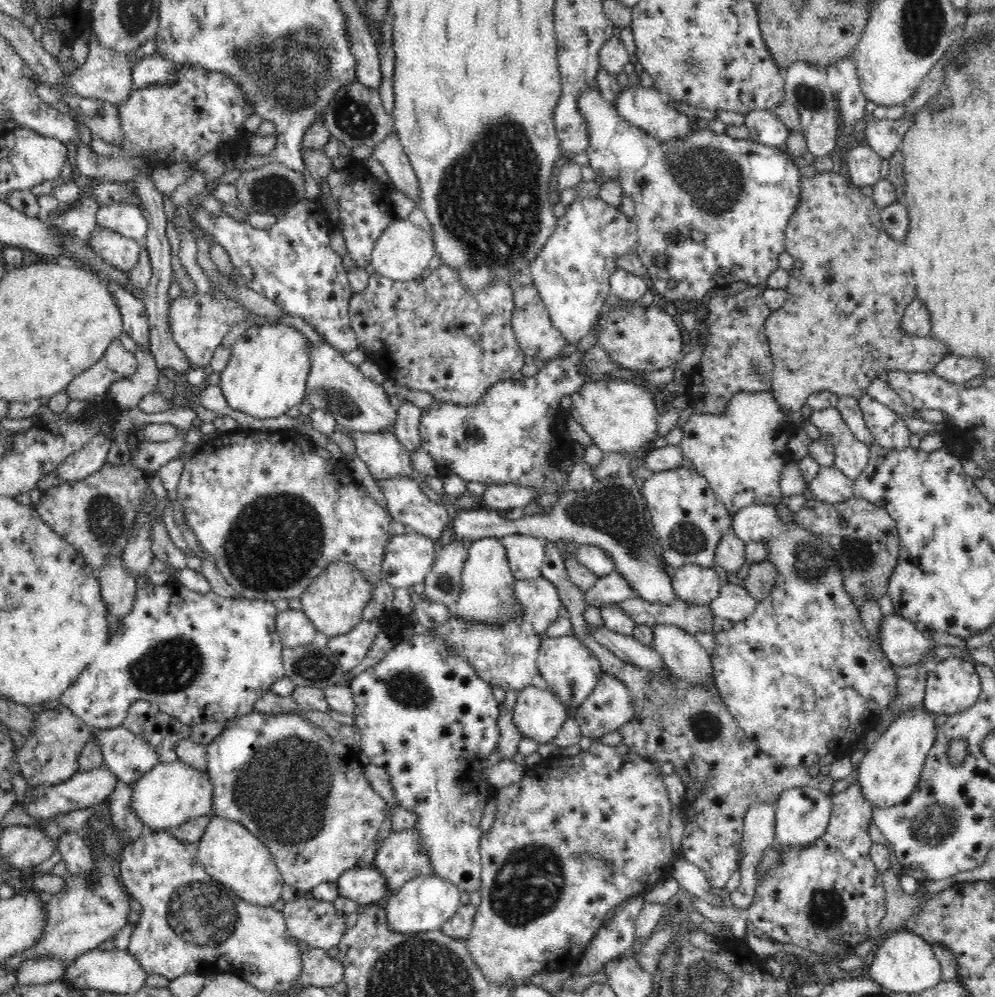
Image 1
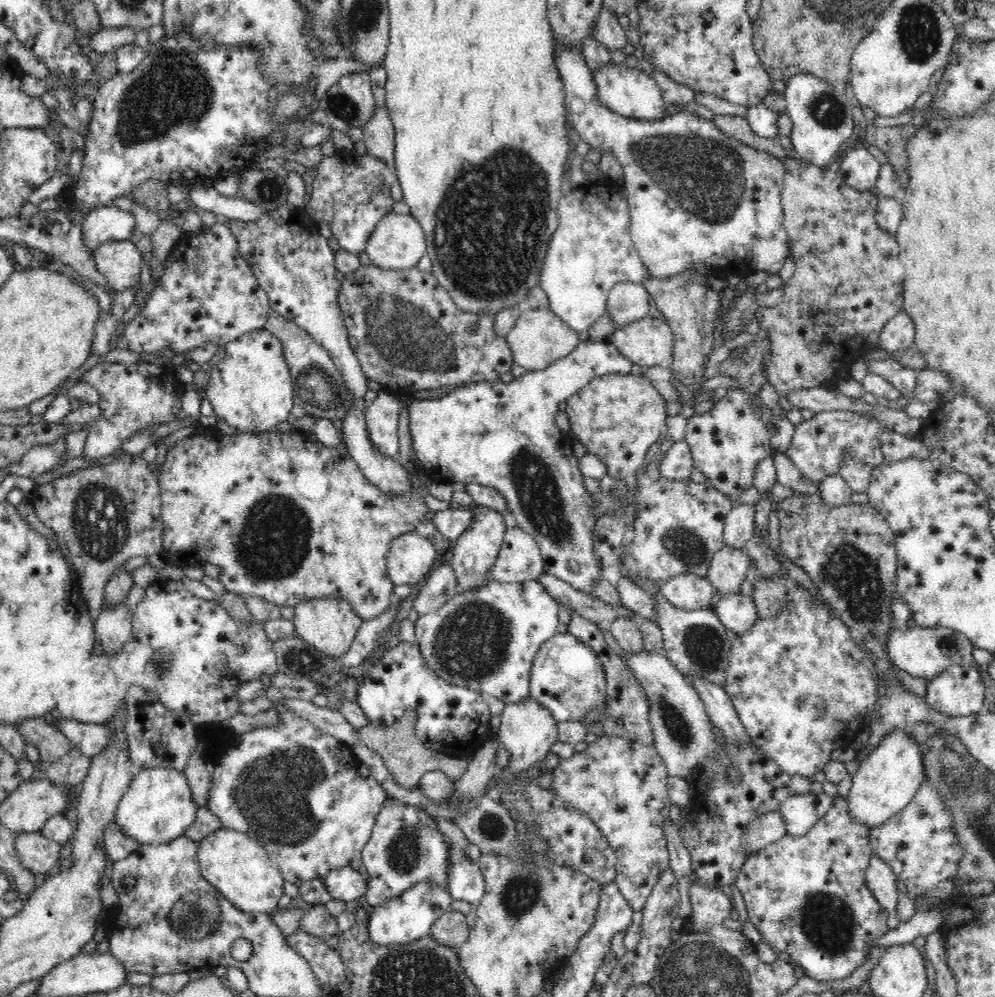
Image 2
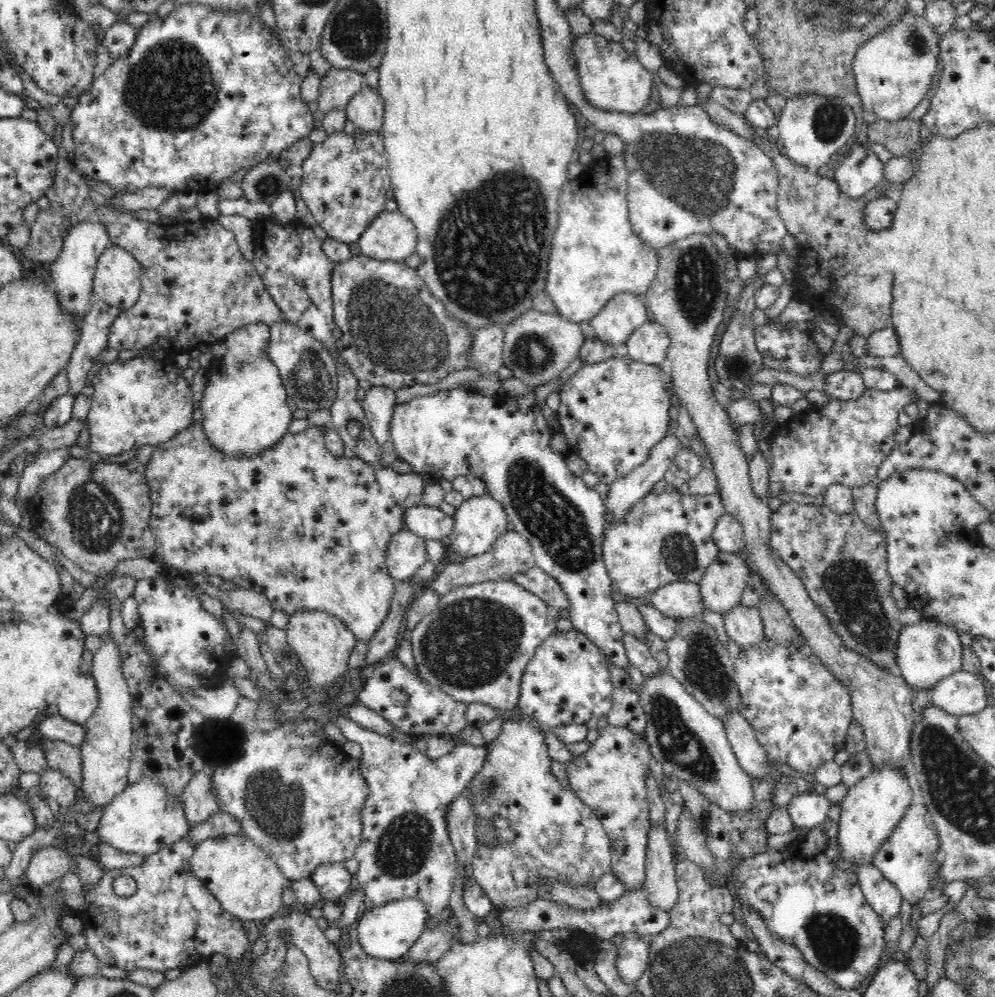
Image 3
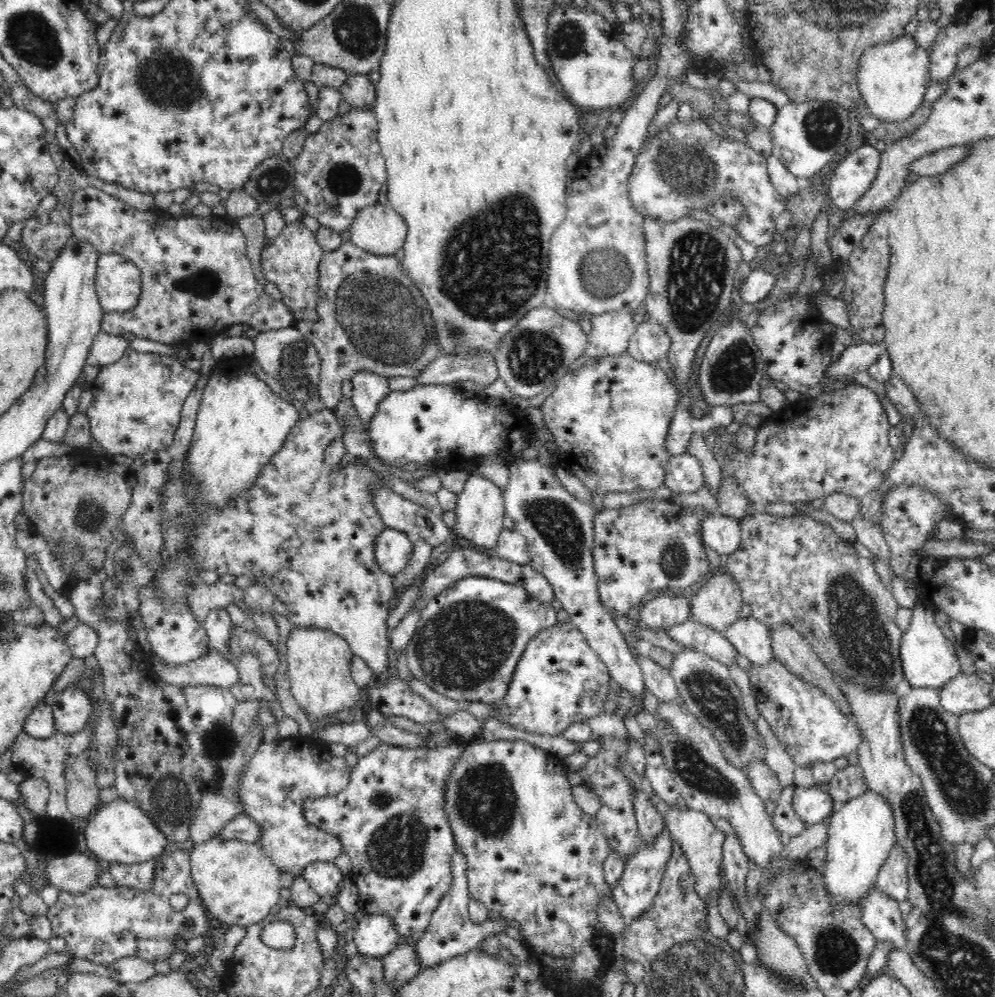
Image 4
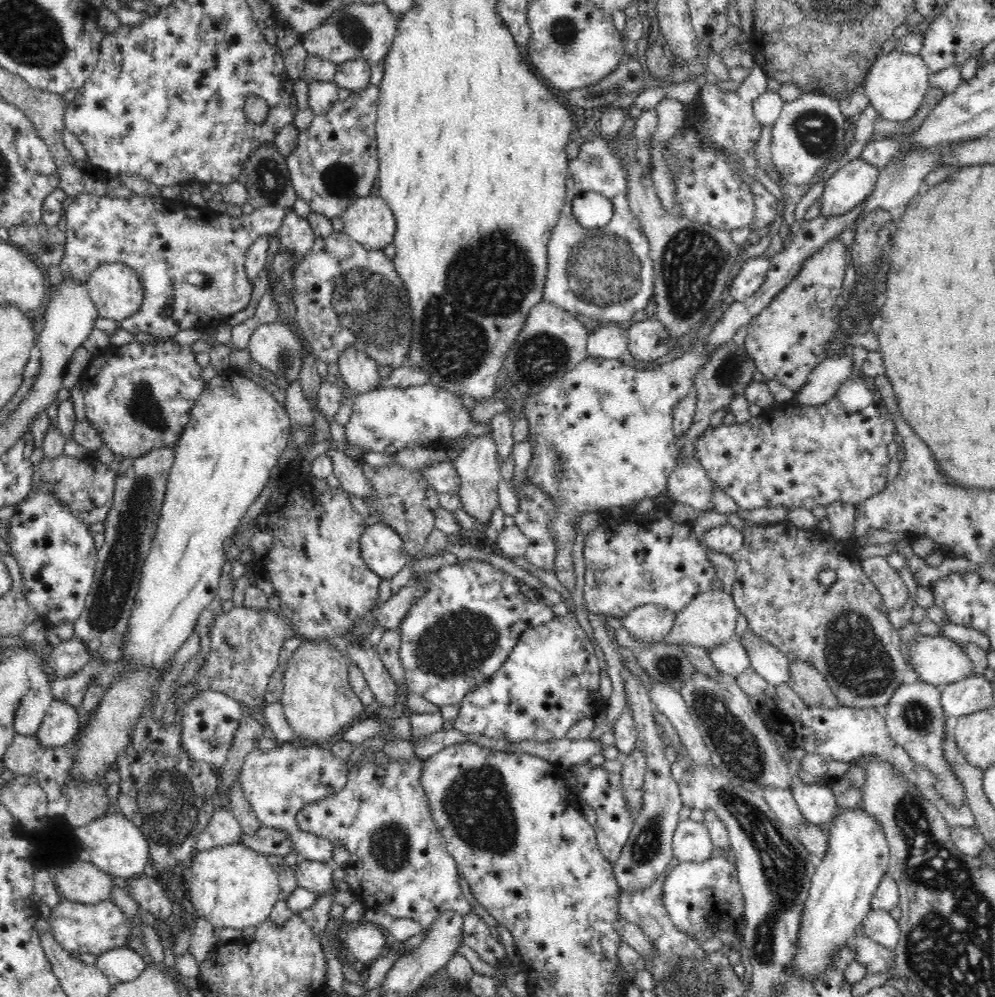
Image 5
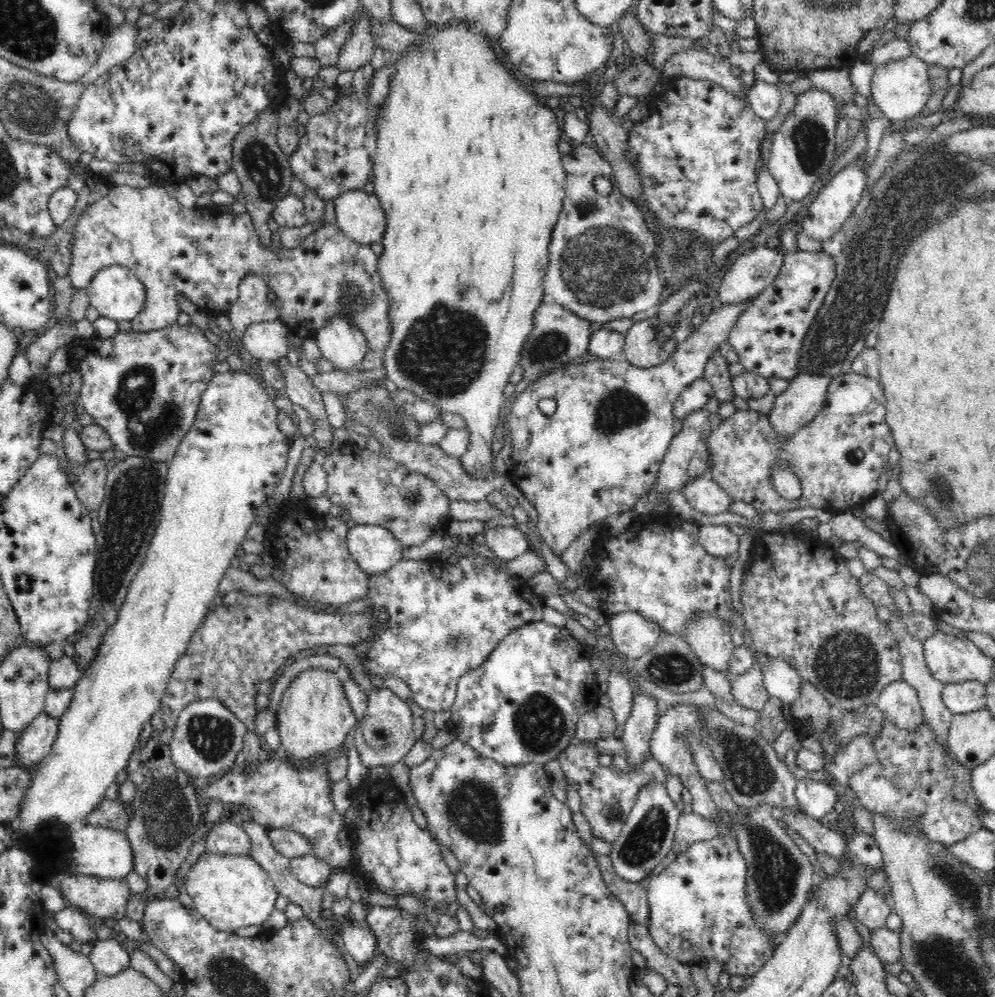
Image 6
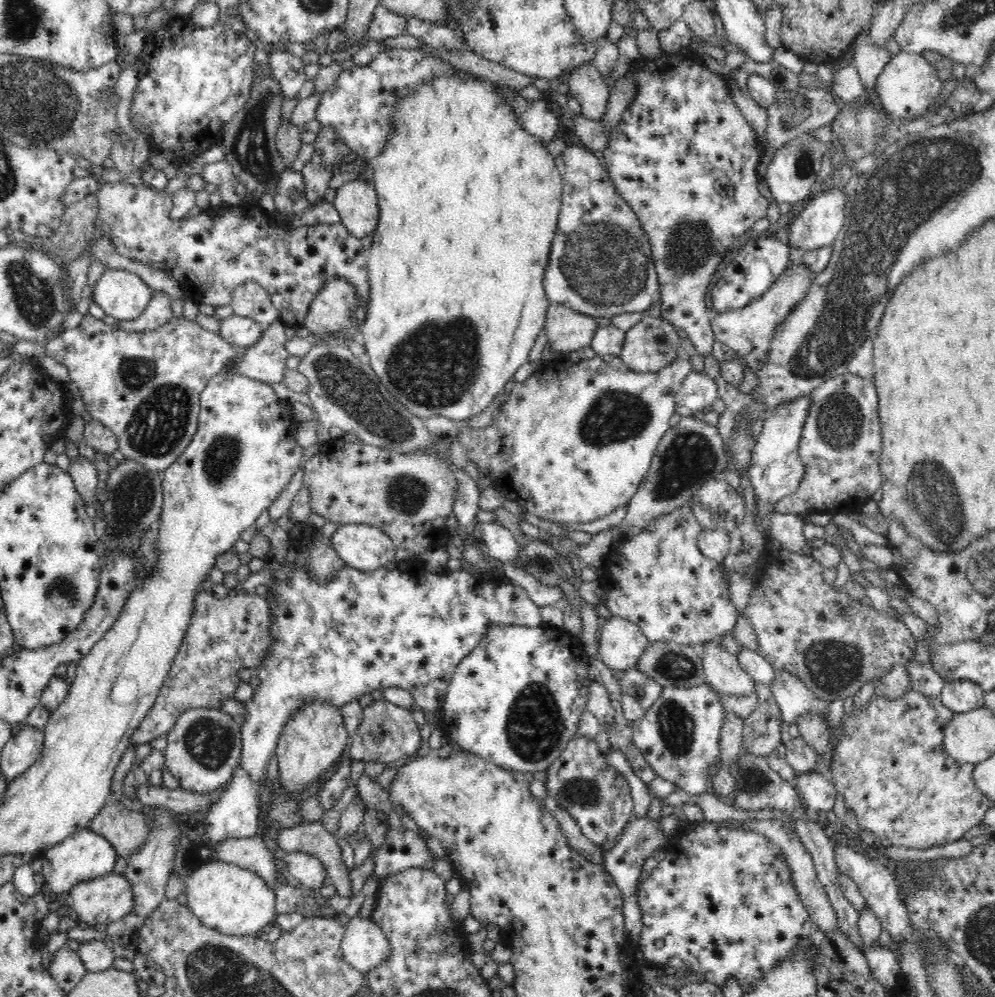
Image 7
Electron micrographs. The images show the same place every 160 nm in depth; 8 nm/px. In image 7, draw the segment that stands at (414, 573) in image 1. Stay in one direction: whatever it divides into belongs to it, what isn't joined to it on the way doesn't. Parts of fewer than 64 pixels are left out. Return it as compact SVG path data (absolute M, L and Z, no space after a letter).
M343 524L331 536L332 548L344 564L361 571L373 571L394 561L394 541L369 524Z

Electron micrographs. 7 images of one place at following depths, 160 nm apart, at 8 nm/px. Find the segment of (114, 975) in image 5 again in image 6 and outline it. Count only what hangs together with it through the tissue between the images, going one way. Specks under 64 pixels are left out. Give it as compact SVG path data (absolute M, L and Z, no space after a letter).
M117 938L108 940L98 939L92 944L89 959L98 975L114 976L120 974L122 970L130 968L130 955L131 953L128 953L122 947L122 943Z

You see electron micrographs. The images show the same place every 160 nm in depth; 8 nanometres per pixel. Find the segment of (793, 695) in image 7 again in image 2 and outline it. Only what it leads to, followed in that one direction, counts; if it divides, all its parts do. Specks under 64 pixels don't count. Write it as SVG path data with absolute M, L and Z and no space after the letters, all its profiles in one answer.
M738 592L722 597L716 604L714 612L728 630L738 634L750 632L759 619L754 599Z

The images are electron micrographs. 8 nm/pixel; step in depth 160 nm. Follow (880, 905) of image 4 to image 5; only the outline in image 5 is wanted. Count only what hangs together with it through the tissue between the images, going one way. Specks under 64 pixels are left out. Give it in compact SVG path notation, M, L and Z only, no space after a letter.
M870 910L865 916L861 932L884 948L895 950L899 943L900 927L888 910Z

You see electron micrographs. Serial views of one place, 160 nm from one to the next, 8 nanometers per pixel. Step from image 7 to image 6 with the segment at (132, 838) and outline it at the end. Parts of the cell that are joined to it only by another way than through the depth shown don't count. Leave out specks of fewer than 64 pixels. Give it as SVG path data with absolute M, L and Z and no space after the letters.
M101 800L98 808L88 814L83 823L92 827L110 828L112 831L127 833L131 816L126 813L126 808L117 801Z

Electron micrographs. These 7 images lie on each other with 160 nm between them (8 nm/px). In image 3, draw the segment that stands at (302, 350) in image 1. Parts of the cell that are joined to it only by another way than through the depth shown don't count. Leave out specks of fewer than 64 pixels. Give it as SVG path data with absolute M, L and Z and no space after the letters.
M256 323L227 334L223 342L228 349L220 368L206 372L201 425L212 446L226 456L257 456L272 448L293 421L280 371L268 356L270 333L270 326Z

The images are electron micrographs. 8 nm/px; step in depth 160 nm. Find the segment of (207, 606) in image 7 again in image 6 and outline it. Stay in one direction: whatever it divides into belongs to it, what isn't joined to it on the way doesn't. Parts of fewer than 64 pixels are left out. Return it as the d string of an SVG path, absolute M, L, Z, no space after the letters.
M266 593L261 595L243 595L234 604L222 603L214 609L209 609L203 618L202 624L196 629L194 636L186 652L176 661L174 670L168 680L166 693L162 698L158 711L154 714L150 724L154 731L175 729L177 718L192 702L200 700L216 699L228 708L228 711L238 716L244 722L247 731L254 731L258 708L256 707L256 696L258 690L255 684L272 678L275 671L286 658L293 656L306 648L313 648L320 645L347 644L356 645L376 631L373 622L376 616L369 612L340 614L324 613L306 609L296 605L288 599L278 598L275 595Z

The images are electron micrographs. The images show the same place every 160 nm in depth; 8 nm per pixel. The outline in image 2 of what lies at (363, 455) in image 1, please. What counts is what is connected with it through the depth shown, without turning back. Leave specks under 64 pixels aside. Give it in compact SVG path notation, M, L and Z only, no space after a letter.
M380 390L375 400L366 407L368 438L380 452L398 459L398 414L399 396Z

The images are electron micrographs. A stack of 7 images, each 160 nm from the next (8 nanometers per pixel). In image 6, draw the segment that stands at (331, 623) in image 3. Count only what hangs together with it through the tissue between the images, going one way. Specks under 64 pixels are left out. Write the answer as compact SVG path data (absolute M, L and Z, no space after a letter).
M312 668L301 672L288 686L278 707L276 726L280 732L282 749L286 752L286 759L292 764L303 765L312 763L319 755L336 754L341 749L341 744L346 740L348 733L357 726L354 711L348 703L344 693L344 682L338 673L321 668Z

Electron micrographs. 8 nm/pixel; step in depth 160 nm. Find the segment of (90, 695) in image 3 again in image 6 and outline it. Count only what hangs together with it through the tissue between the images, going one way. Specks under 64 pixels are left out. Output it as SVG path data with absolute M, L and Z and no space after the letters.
M42 712L28 728L20 732L16 737L19 747L16 749L17 759L24 766L30 767L40 763L50 752L60 732L60 718L56 719Z

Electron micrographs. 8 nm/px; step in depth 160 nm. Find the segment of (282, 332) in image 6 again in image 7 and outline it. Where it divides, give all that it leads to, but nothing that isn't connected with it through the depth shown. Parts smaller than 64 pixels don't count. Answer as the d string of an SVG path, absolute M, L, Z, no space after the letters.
M234 313L228 318L221 319L219 323L221 338L230 344L242 346L243 348L250 348L250 346L258 344L262 340L263 330L267 327L266 324L254 322L252 319Z

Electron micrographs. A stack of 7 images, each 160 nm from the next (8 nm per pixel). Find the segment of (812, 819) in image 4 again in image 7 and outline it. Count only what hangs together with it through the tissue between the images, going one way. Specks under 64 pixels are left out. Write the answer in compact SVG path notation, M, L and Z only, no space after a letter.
M816 771L800 773L793 781L796 784L803 803L808 808L820 810L820 814L830 812L836 802L837 789L828 775Z

